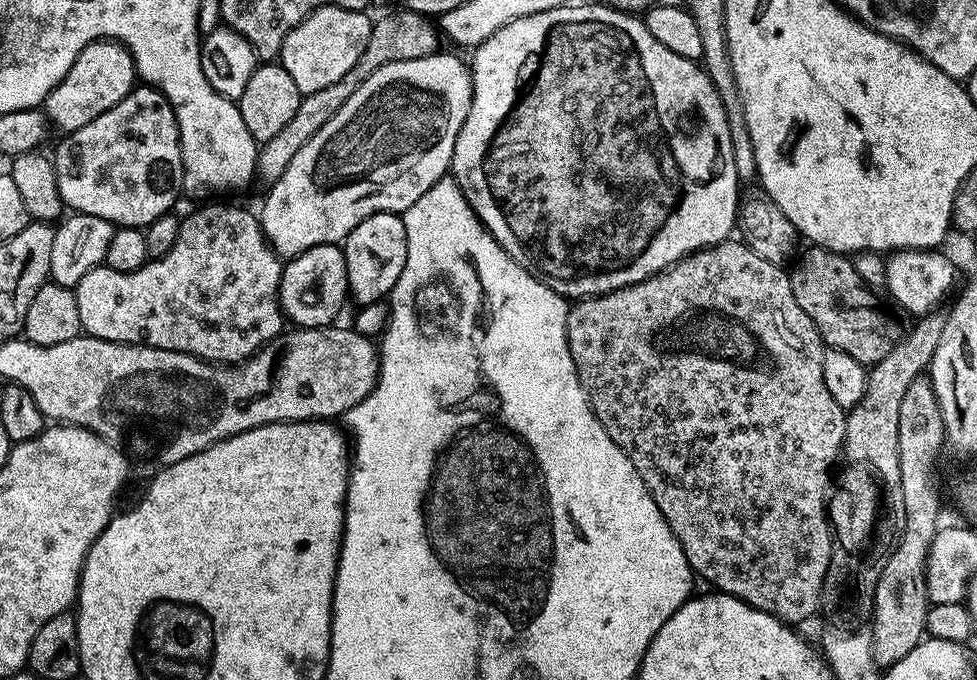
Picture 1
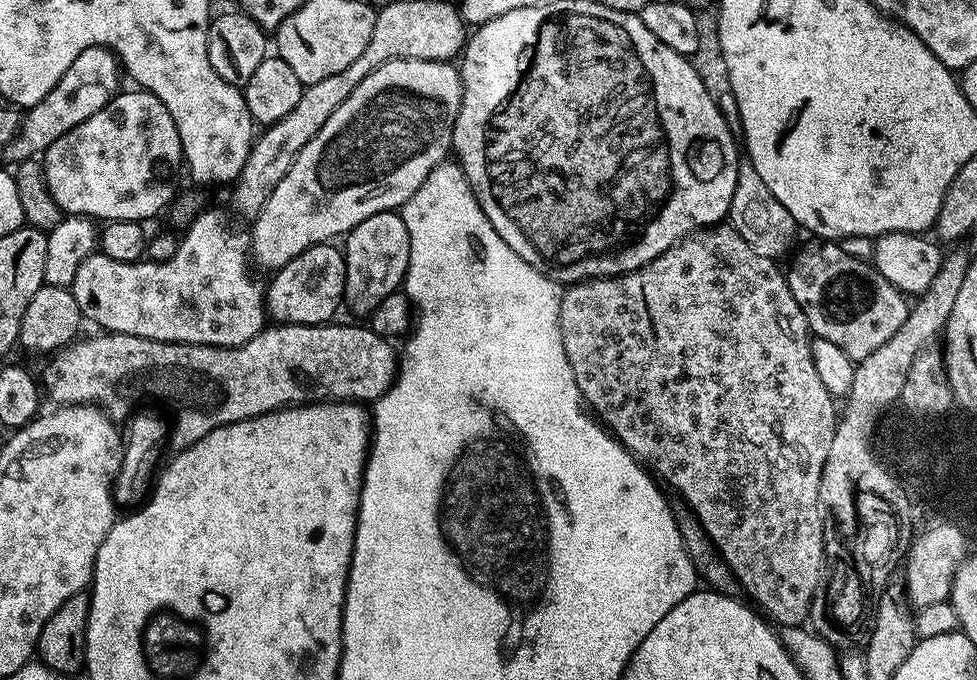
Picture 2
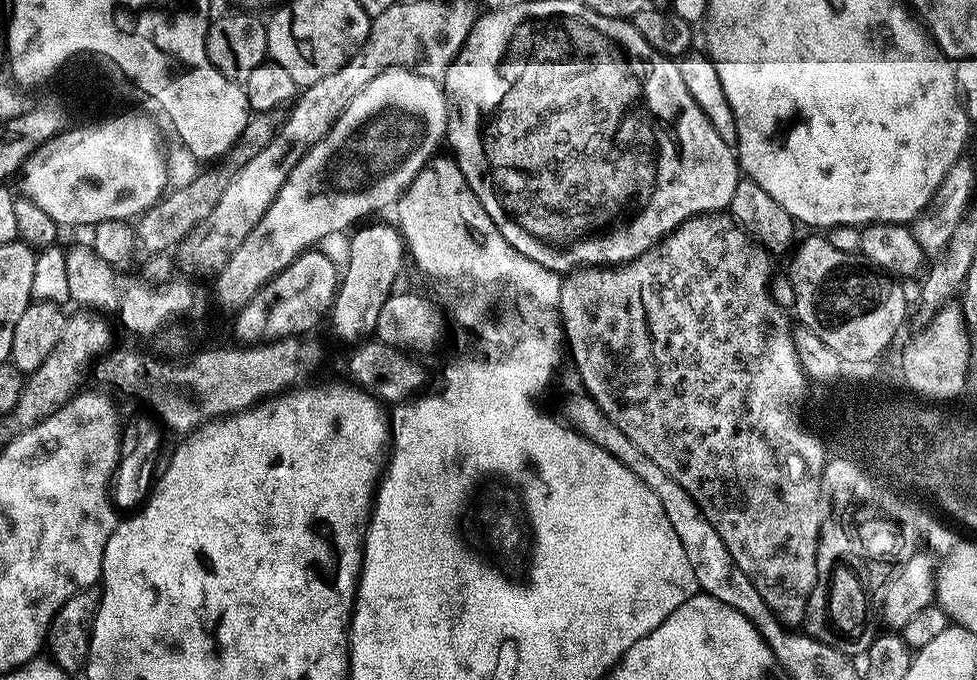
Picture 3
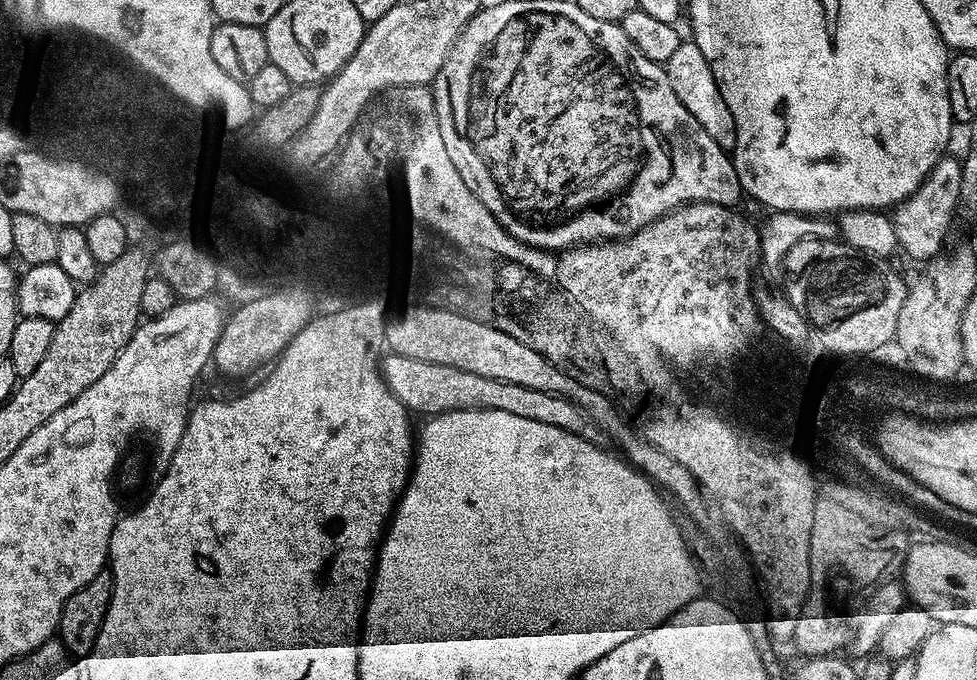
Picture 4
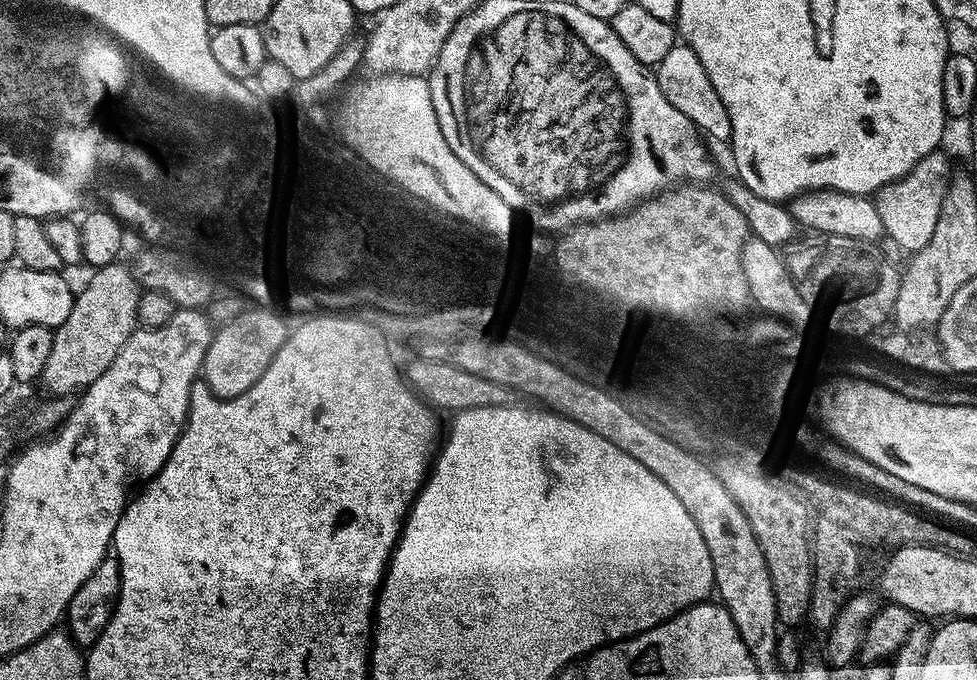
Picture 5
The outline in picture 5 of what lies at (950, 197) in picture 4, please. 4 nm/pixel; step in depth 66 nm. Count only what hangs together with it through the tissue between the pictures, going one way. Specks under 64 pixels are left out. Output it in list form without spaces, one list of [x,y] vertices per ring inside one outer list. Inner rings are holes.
[[[937,150],[926,154],[926,158],[922,158],[922,162],[918,162],[907,176],[875,193],[876,209],[878,214],[882,214],[884,236],[892,239],[907,254],[922,250],[930,242],[934,226],[938,226],[938,214],[946,198],[949,179],[948,156],[944,150]]]

